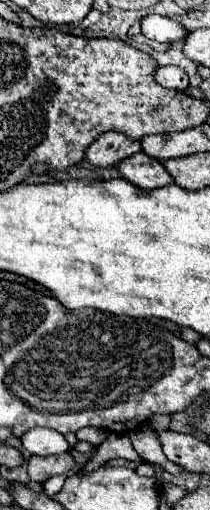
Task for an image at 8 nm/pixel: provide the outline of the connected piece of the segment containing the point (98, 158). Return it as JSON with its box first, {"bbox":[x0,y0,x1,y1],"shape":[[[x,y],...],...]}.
{"bbox":[84,133,140,167],"shape":[[[102,133],[88,149],[84,159],[94,167],[116,167],[126,157],[140,151],[140,141],[132,141],[122,133]]]}

